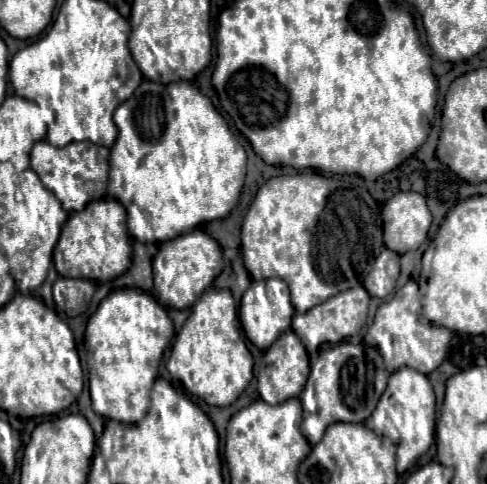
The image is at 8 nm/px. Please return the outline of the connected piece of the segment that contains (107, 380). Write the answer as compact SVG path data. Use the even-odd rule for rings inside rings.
M140 289L112 291L88 319L85 330L92 409L104 419L138 423L150 407L150 389L173 337L174 325L166 309L150 293L140 293Z

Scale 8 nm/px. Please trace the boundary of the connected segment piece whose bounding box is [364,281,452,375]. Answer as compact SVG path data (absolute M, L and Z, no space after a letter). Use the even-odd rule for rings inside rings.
M408 281L400 291L396 291L396 295L390 301L378 307L374 323L368 329L364 342L382 353L389 373L396 371L398 367L412 367L428 375L447 359L451 339L452 331L448 331L446 327L430 327L422 319L418 285L416 281ZM442 347L444 347L444 353L442 353Z

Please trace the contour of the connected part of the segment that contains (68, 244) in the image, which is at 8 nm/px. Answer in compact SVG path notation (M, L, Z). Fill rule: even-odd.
M116 199L90 201L82 211L72 213L62 227L54 249L54 265L58 275L108 283L120 277L132 263L132 239L126 229L126 209Z

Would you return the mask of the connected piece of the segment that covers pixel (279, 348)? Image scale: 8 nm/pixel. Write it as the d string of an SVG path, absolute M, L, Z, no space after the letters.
M288 329L263 354L260 375L258 375L258 393L270 405L276 405L276 403L282 403L286 399L298 397L300 391L304 389L308 373L310 373L310 369L308 369L308 353L306 353L304 345L300 343L300 339L296 337L296 333L292 333Z

